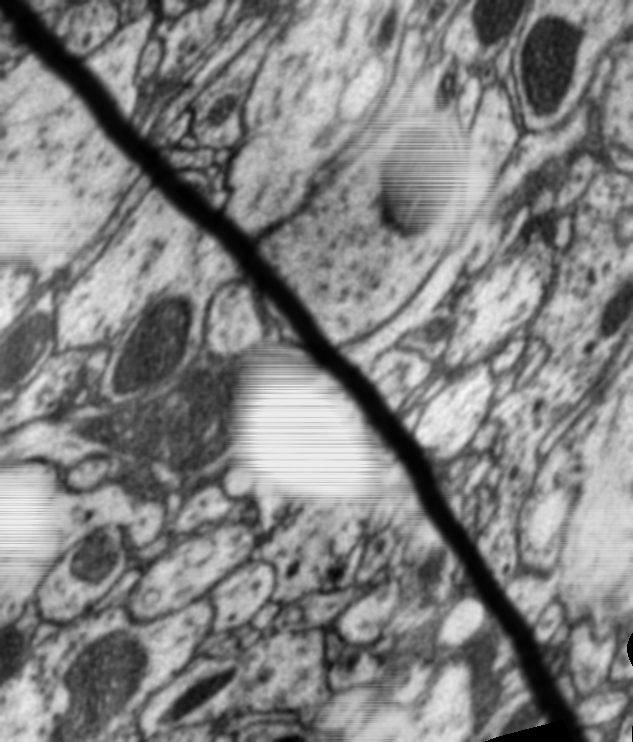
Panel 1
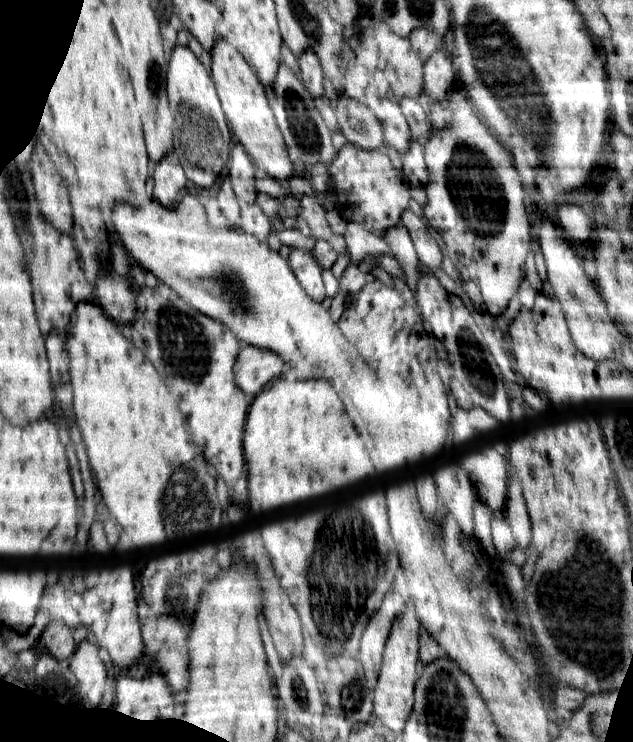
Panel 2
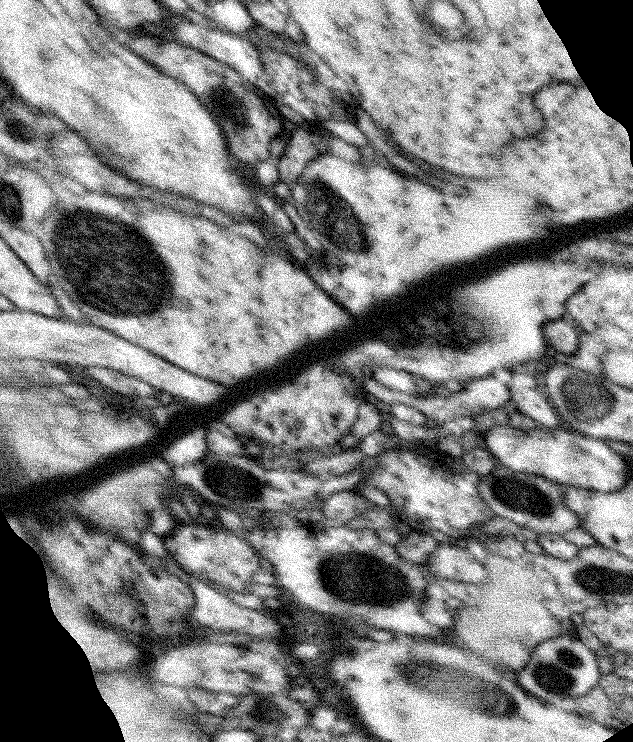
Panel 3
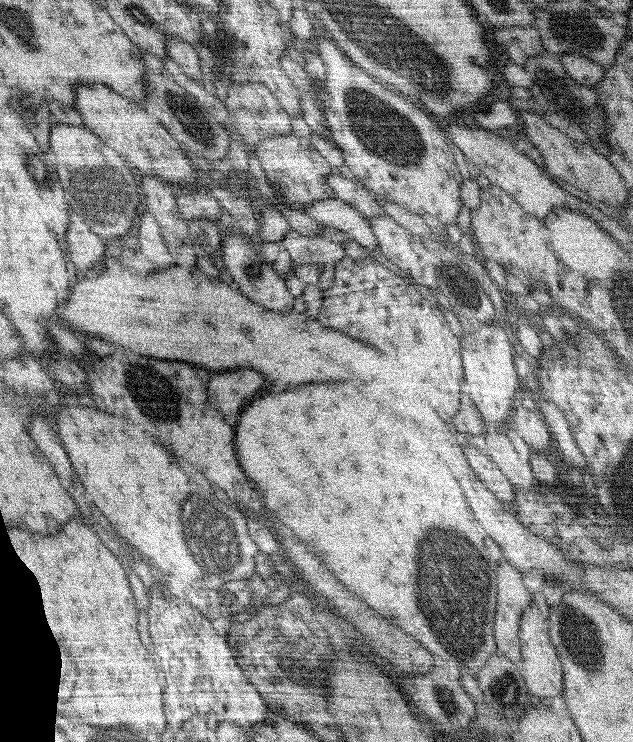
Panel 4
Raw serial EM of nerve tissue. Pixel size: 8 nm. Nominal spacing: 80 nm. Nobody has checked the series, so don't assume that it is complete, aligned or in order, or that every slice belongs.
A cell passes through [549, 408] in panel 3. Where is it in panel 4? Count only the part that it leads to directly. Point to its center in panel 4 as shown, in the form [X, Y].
[160, 201]

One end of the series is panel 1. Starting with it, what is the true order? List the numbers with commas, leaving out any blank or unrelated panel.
1, 3, 2, 4

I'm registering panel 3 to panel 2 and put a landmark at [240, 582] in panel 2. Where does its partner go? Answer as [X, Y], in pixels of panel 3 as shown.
[183, 164]

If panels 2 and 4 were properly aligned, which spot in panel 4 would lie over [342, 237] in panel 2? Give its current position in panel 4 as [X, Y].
[285, 233]

